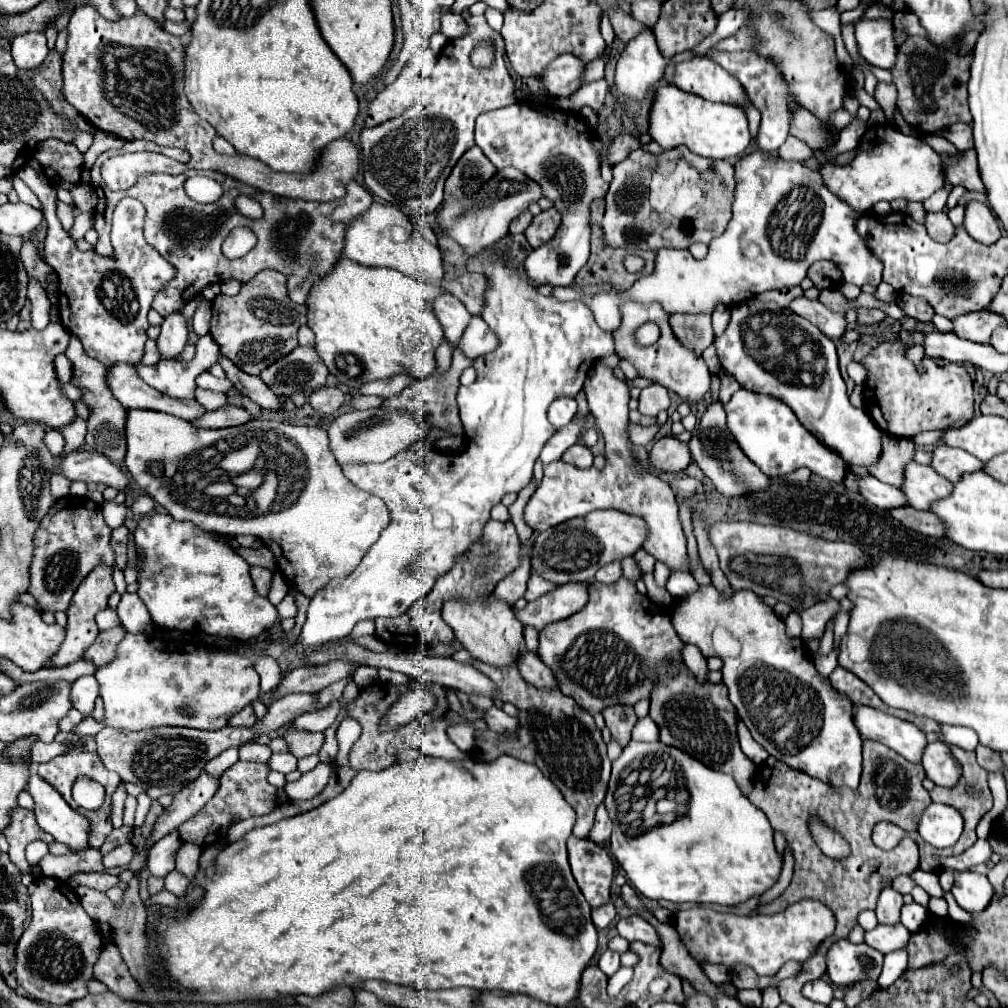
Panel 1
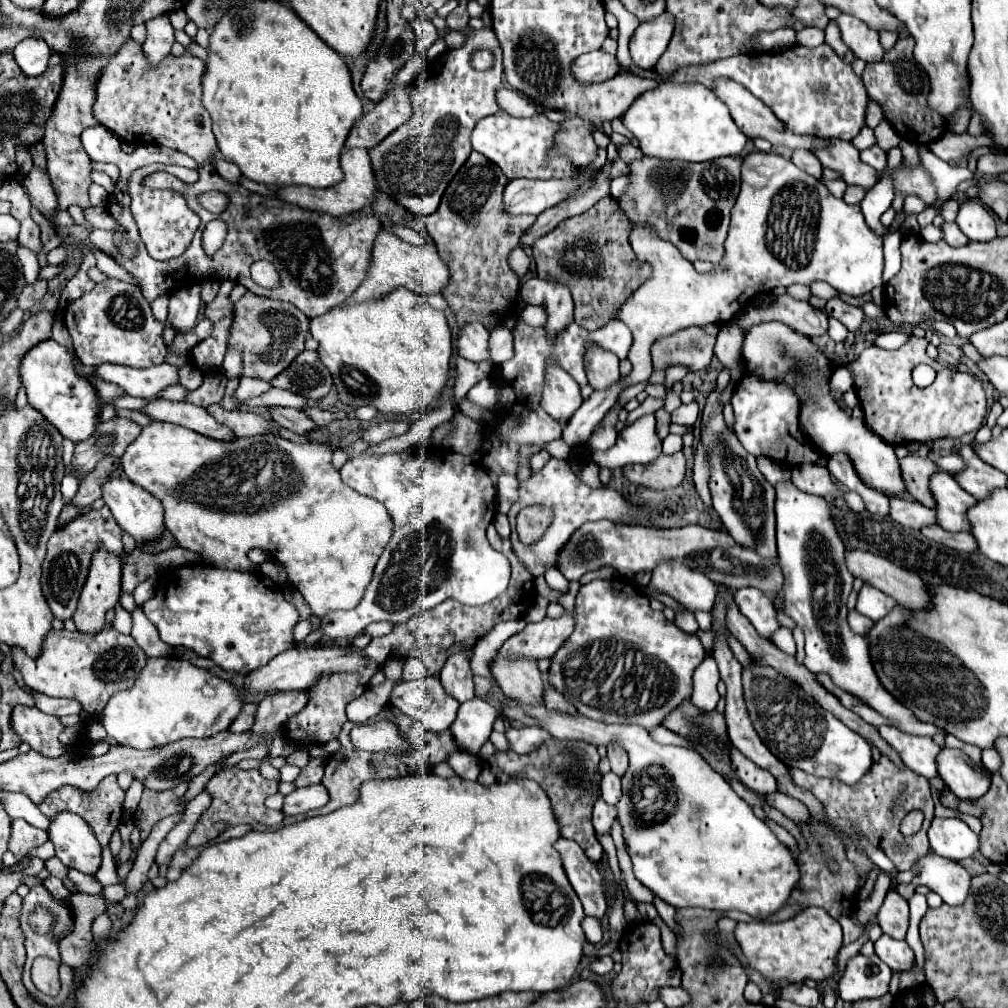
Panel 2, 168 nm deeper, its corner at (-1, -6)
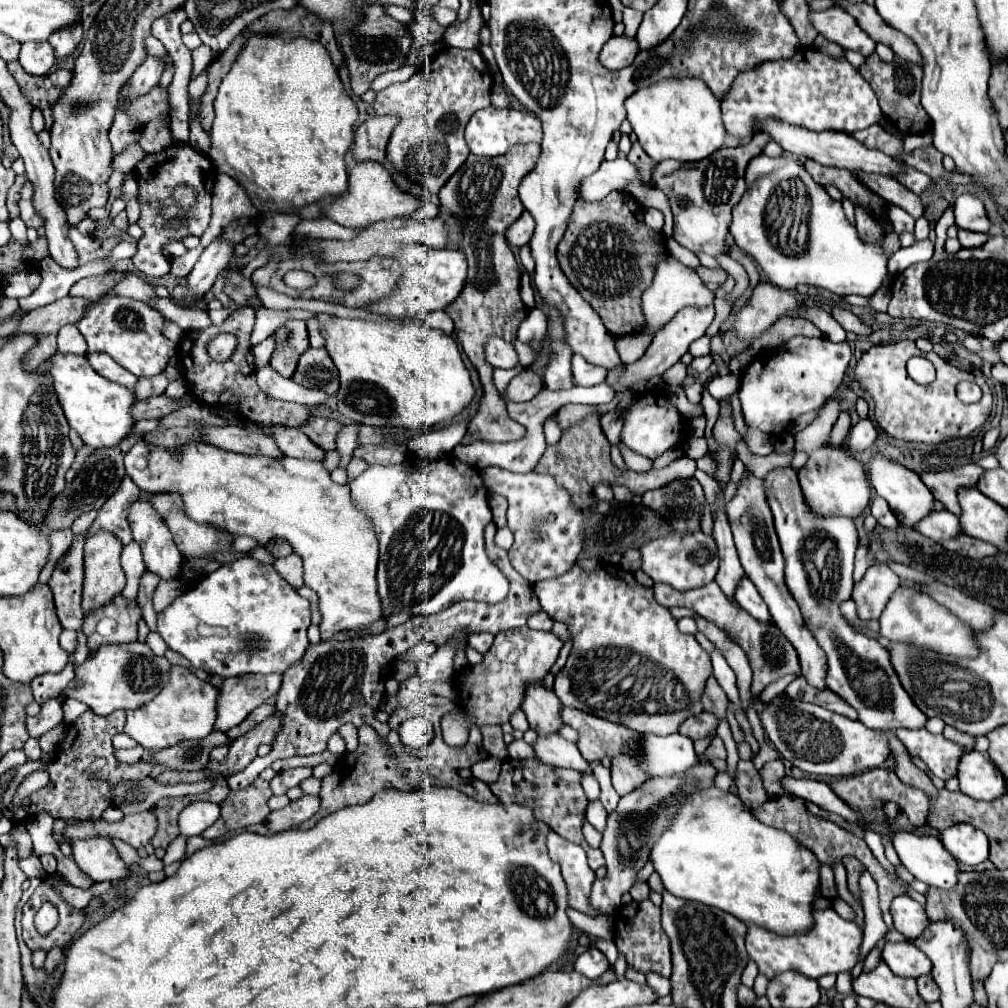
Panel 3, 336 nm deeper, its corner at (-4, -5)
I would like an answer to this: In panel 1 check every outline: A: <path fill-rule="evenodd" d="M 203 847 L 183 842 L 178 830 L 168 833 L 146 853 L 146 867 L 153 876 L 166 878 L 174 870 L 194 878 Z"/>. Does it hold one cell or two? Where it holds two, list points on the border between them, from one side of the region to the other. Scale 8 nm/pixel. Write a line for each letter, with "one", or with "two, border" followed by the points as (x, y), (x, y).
A: two, border (182, 841), (175, 855), (175, 869)

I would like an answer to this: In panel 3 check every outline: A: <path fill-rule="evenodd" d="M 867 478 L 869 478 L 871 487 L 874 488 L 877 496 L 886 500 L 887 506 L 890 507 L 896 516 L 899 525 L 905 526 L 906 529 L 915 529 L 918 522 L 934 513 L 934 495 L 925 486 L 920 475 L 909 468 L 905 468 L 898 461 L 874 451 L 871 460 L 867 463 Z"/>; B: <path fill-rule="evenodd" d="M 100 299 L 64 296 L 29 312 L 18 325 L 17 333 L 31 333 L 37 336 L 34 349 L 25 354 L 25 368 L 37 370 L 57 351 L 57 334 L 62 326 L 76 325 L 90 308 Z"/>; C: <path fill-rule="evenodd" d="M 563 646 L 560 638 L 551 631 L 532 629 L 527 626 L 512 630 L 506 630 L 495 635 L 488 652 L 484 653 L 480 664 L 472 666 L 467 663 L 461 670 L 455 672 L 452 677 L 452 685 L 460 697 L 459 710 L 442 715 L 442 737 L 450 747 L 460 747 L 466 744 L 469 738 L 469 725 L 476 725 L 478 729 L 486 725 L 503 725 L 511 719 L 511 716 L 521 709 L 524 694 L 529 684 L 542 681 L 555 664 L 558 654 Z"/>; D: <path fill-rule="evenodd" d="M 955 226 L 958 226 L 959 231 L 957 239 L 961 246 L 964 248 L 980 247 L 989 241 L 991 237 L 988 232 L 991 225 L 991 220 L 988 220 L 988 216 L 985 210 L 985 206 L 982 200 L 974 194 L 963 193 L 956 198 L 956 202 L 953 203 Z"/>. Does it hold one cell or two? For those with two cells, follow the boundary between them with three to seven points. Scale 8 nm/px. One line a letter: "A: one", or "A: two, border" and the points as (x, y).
A: one
B: one
C: one
D: two, border (959, 229), (973, 231), (987, 233)

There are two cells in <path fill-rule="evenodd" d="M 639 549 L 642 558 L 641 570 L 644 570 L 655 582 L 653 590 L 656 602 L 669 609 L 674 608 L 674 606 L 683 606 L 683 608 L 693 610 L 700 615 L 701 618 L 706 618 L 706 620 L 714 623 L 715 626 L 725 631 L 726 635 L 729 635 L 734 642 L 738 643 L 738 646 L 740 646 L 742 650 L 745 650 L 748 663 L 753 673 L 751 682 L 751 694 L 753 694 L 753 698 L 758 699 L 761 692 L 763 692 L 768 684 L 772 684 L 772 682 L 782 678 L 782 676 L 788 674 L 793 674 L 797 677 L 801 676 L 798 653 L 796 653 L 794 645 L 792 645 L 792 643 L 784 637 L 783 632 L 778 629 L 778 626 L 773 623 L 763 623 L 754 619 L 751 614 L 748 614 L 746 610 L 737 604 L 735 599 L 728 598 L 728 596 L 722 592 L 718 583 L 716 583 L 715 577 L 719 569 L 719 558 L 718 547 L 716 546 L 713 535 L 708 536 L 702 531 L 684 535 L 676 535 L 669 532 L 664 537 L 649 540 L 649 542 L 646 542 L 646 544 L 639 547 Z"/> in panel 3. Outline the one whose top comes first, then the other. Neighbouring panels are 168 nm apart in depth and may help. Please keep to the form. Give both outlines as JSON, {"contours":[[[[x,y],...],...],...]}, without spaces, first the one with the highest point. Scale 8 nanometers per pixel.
{"contours":[[[[702,531],[684,535],[676,535],[669,532],[664,537],[649,540],[639,549],[642,558],[641,570],[644,570],[655,583],[668,585],[673,590],[686,591],[706,586],[706,584],[715,581],[716,574],[718,573],[719,558],[716,541],[714,541],[713,535],[708,536]]],[[[716,581],[706,584],[706,586],[686,591],[673,590],[668,585],[655,583],[653,590],[656,602],[661,604],[661,606],[669,609],[674,608],[674,606],[683,606],[683,608],[693,610],[701,618],[706,618],[706,620],[725,631],[726,635],[729,635],[734,642],[738,643],[742,650],[745,650],[753,673],[751,682],[753,698],[758,699],[768,684],[772,684],[772,682],[782,678],[782,676],[788,674],[793,674],[797,677],[801,676],[798,653],[796,653],[794,645],[778,629],[778,626],[754,619],[751,614],[748,614],[746,610],[737,604],[735,599],[728,598]]]]}

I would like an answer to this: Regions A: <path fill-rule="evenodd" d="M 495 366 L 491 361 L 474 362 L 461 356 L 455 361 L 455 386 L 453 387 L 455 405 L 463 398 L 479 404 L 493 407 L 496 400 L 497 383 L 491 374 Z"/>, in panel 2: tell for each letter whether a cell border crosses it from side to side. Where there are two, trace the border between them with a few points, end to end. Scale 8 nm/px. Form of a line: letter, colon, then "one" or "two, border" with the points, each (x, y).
A: two, border (491, 377), (478, 380), (466, 393), (466, 397)

